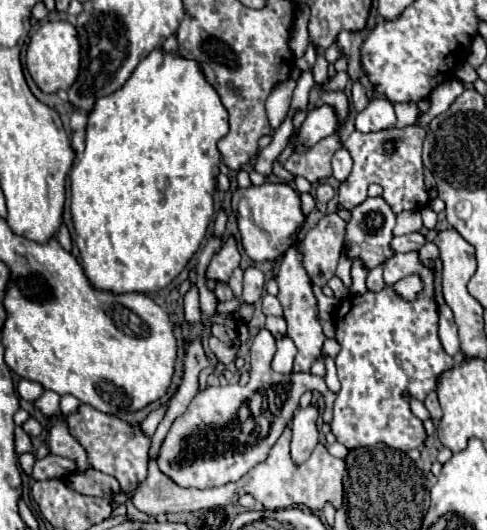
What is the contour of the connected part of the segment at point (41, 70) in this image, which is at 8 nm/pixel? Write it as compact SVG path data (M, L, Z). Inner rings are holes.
M57 20L57 22L45 22L29 40L27 54L25 54L25 64L27 70L33 78L33 82L39 86L41 92L53 94L57 90L67 90L77 74L79 74L79 40L77 40L77 30L67 22L67 20Z

